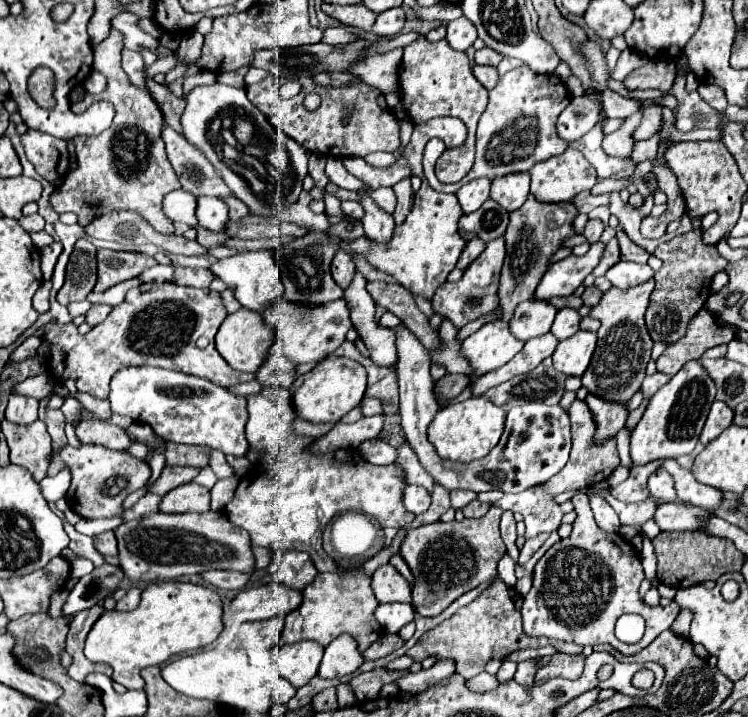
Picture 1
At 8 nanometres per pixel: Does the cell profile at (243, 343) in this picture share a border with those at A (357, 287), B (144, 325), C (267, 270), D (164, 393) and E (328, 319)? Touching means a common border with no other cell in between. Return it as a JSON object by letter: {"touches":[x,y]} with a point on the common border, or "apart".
{"A":"apart","B":{"touches":[223,357]},"C":{"touches":[250,310]},"D":"apart","E":{"touches":[265,322]}}

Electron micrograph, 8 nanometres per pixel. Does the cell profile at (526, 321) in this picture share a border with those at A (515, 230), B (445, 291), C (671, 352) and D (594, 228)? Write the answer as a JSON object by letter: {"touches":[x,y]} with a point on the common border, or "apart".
{"A":{"touches":[517,305]},"B":"apart","C":"apart","D":"apart"}

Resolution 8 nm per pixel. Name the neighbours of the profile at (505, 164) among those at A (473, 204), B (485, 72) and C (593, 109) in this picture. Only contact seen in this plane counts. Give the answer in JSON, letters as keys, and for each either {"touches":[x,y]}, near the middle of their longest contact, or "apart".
{"A":{"touches":[473,179]},"B":{"touches":[495,84]},"C":{"touches":[556,123]}}

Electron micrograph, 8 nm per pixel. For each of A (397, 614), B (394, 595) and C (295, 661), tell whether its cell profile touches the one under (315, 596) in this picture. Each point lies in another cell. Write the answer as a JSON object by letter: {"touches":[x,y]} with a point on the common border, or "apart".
{"A":{"touches":[377,619]},"B":{"touches":[372,590]},"C":{"touches":[303,640]}}

